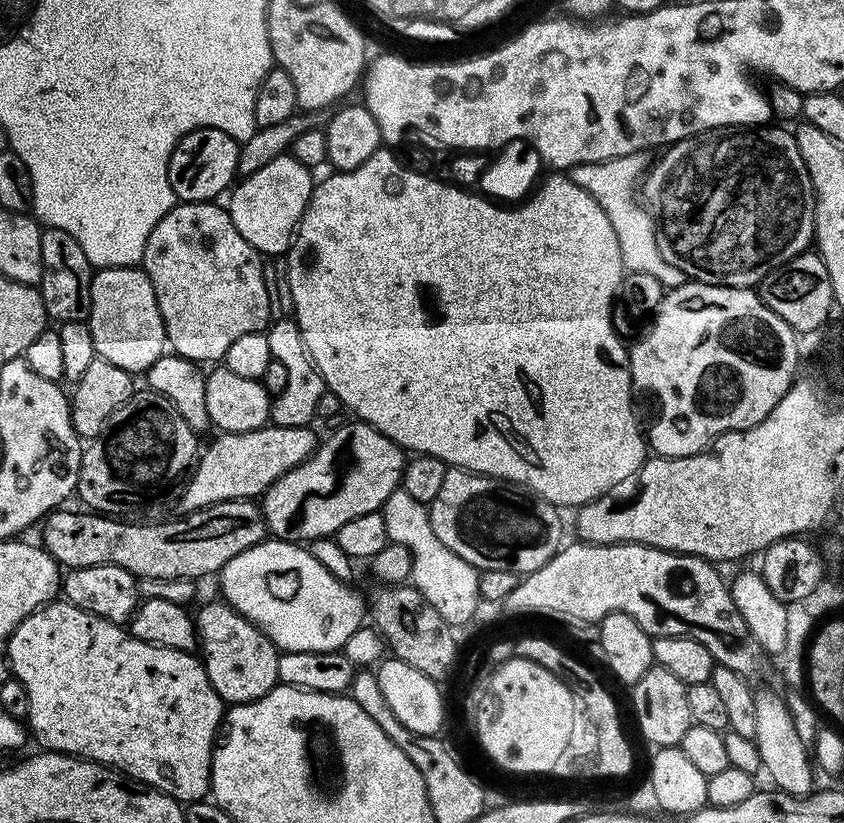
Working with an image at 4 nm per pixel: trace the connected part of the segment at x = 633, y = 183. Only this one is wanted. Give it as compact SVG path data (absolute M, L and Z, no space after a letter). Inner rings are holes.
M635 152L622 158L610 158L605 164L595 168L579 164L570 170L570 179L582 186L586 194L596 196L596 199L600 199L600 203L604 204L606 218L610 218L610 226L614 226L614 234L618 238L618 250L622 250L625 269L638 274L651 274L664 284L665 289L677 288L679 284L685 283L686 277L682 270L678 270L678 266L670 266L666 258L662 258L662 250L658 250L656 222L638 199L637 188L649 167L648 158L645 153Z

